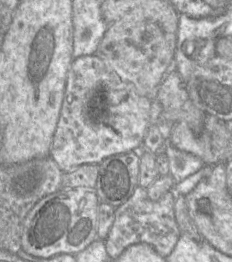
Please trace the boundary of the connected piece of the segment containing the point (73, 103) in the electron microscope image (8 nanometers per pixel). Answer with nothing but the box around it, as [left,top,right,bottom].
[49,56,152,173]

